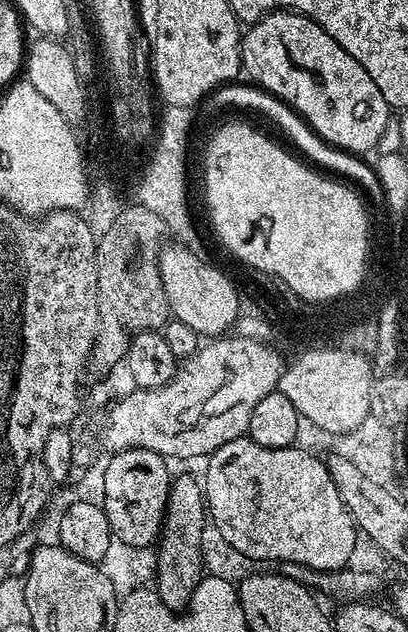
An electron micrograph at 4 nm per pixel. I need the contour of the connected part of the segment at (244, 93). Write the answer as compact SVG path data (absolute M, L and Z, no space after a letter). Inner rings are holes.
M228 83L211 91L206 98L205 106L207 105L208 109L211 111L225 109L228 106L257 111L259 114L273 121L285 134L289 135L290 139L298 147L296 150L300 154L305 153L307 155L305 157L312 164L324 170L331 169L337 171L357 181L363 187L364 190L362 189L362 192L366 195L367 199L369 197L375 204L380 206L385 203L382 185L377 178L376 171L369 163L367 165L365 162L359 160L362 158L328 144L292 107L289 106L289 104L285 103L282 99L278 99L276 95L272 95L264 88L260 88L251 83L246 83L247 85L239 84L240 83Z

